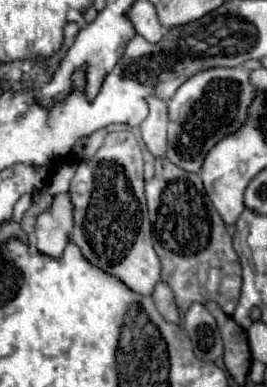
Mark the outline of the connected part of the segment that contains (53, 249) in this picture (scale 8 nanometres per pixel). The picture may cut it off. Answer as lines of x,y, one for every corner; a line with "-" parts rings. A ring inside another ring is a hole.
70,194
54,196
54,204
48,212
40,214
36,220
36,248
38,252
60,258
72,232
72,202

